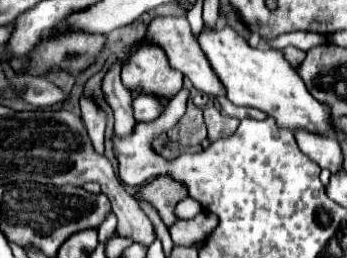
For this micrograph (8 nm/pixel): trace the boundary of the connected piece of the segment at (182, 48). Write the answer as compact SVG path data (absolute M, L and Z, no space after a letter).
M158 16L158 18L154 18L148 24L148 30L146 30L146 34L142 36L142 40L138 44L142 44L142 42L160 46L166 52L166 56L170 60L170 66L174 66L174 70L178 70L186 78L190 78L192 84L194 84L194 88L198 88L200 92L210 94L210 96L224 96L224 88L222 88L220 80L214 76L214 70L210 68L204 52L200 50L198 42L196 42L196 38L194 38L194 34L190 30L190 24L188 24L186 16L180 16L180 18L174 18L174 16Z

